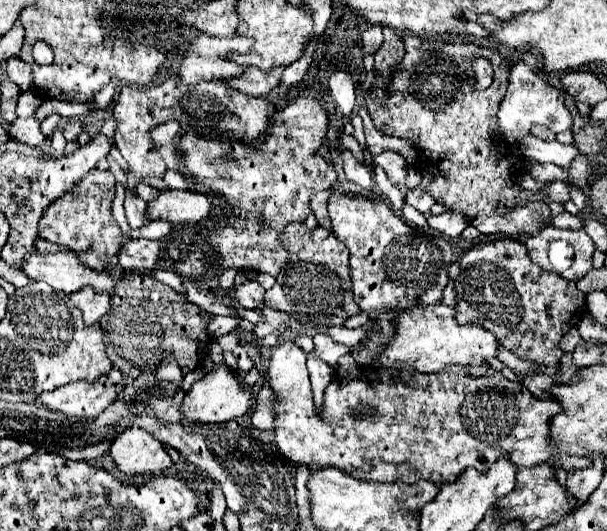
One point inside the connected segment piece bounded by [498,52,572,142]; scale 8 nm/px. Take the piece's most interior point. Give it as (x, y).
(530, 100)

